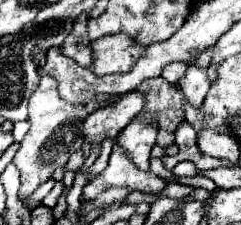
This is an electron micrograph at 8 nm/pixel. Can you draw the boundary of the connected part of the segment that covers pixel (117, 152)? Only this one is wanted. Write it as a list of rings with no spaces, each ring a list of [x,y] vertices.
[[[116,146],[110,154],[108,168],[99,174],[94,180],[83,188],[83,198],[92,200],[106,188],[112,186],[130,186],[140,192],[160,192],[162,190],[162,178],[158,178],[154,172],[142,172],[138,170],[126,154]]]

